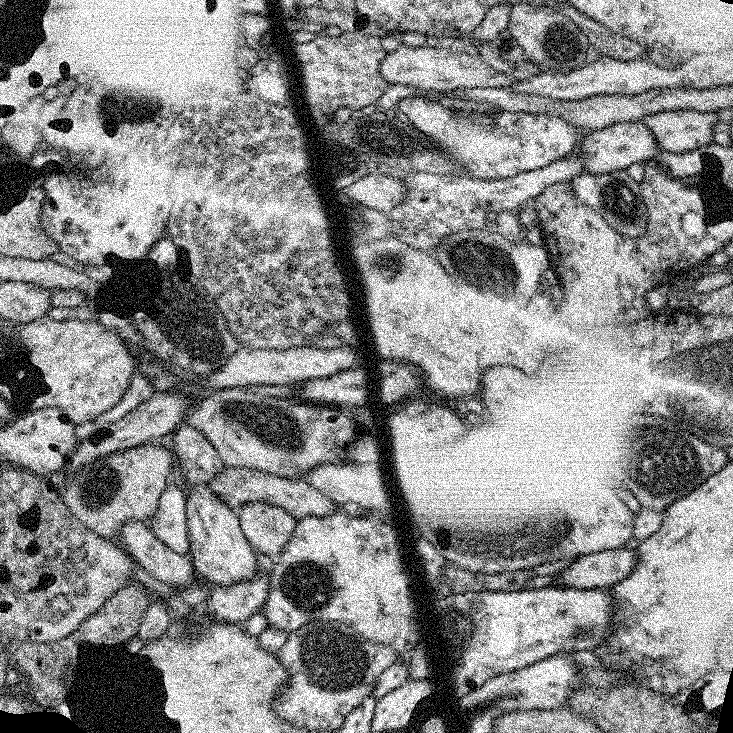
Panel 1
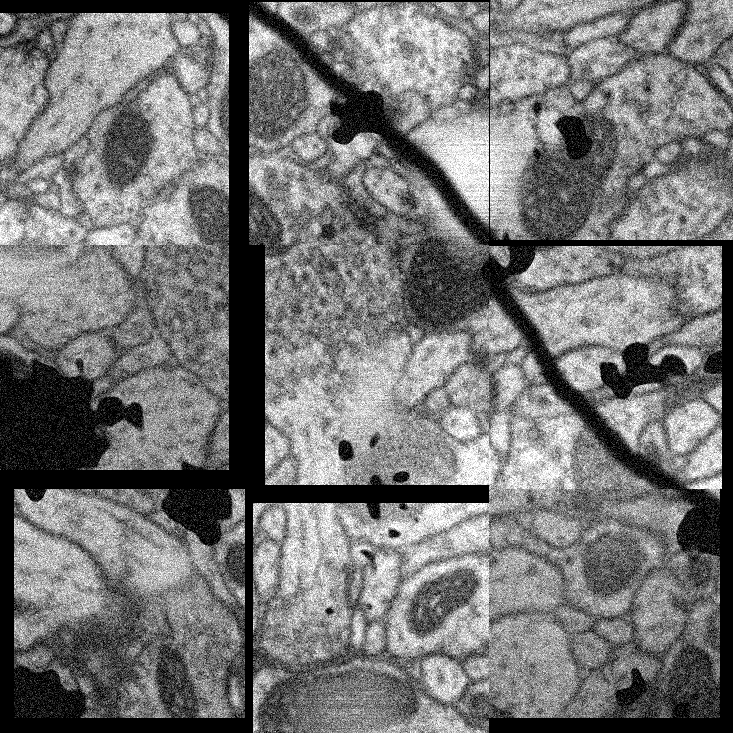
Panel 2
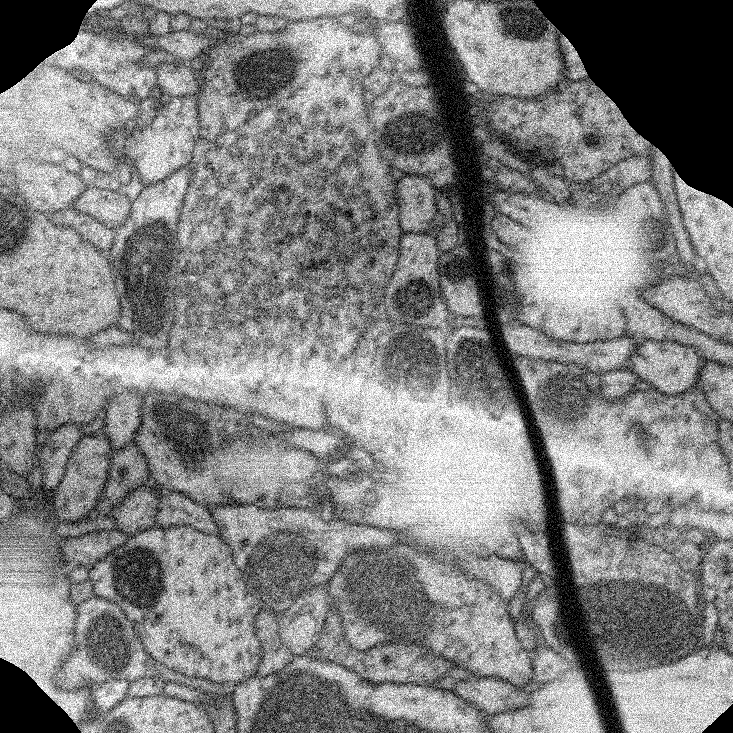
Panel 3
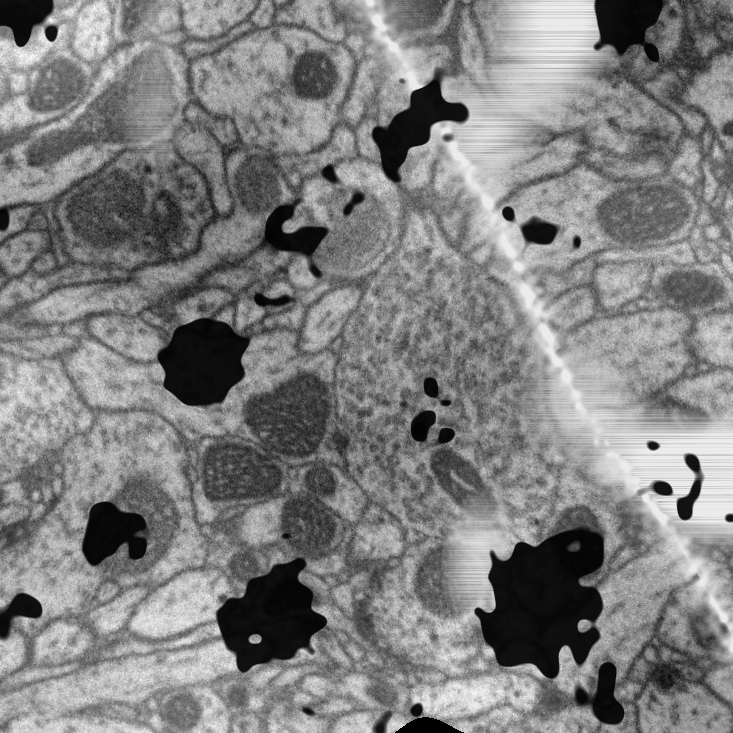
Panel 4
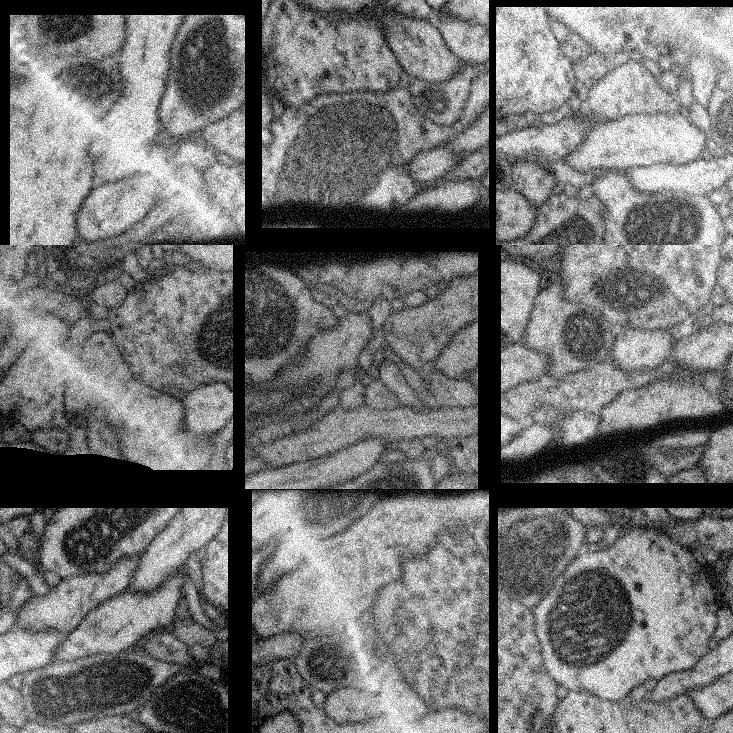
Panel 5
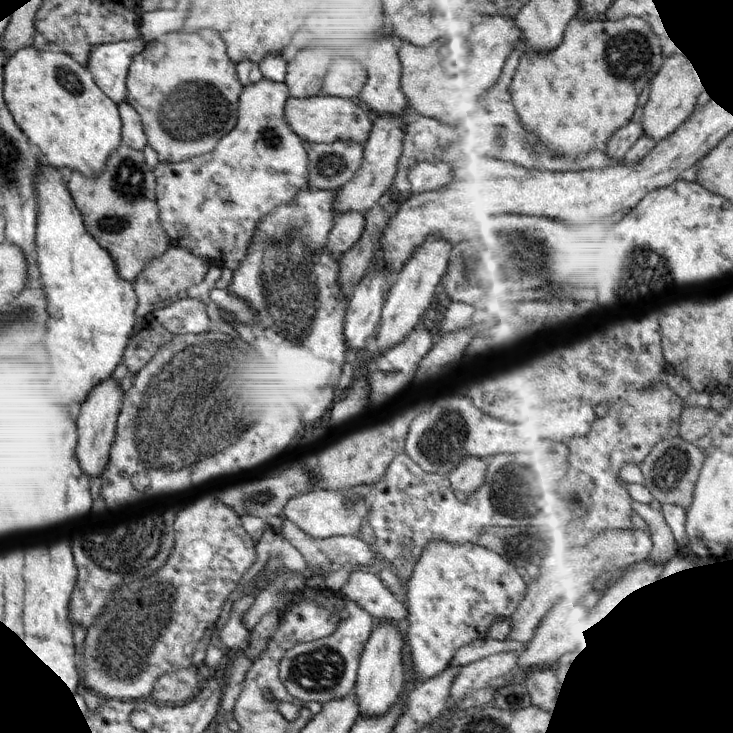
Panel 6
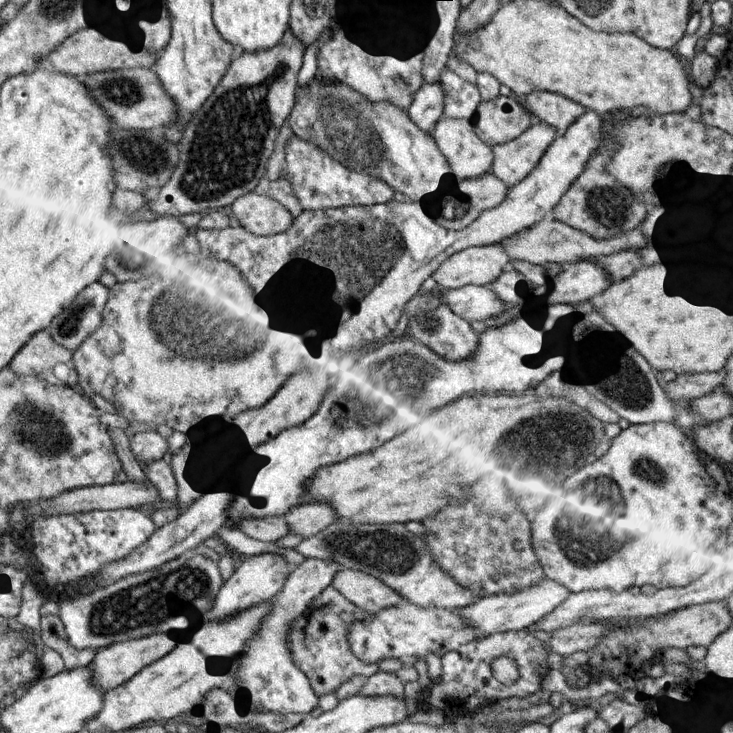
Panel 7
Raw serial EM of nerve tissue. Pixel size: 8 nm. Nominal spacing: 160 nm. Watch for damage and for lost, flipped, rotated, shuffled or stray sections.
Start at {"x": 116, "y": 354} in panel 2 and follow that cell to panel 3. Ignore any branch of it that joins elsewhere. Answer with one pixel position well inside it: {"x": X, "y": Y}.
{"x": 47, "y": 187}

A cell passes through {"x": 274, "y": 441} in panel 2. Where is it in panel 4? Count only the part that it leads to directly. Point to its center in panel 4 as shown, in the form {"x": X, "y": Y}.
{"x": 504, "y": 171}

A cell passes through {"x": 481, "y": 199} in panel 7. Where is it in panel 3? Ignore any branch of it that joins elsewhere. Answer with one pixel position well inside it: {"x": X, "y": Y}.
{"x": 136, "y": 512}

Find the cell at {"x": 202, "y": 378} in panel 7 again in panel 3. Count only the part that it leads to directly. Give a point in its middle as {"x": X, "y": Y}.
{"x": 409, "y": 593}

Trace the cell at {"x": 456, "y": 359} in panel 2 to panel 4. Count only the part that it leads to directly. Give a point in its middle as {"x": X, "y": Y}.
{"x": 325, "y": 322}

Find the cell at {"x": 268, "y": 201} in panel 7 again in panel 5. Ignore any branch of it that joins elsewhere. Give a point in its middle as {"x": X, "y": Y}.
{"x": 236, "y": 135}

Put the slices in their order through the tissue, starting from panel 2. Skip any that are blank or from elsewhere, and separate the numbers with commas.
2, 4, 3, 1, 6, 5, 7

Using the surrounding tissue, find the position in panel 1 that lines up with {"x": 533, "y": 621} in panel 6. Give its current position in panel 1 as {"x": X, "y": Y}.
{"x": 429, "y": 85}

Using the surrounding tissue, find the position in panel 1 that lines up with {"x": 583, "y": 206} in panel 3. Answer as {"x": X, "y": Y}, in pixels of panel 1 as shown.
{"x": 497, "y": 44}

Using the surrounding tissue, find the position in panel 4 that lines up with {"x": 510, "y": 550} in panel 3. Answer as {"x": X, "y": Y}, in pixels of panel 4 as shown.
{"x": 122, "y": 332}

